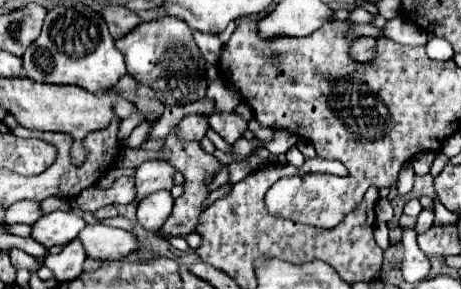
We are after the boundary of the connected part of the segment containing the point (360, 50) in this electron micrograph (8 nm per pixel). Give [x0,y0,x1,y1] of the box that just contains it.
[352,38,376,60]

